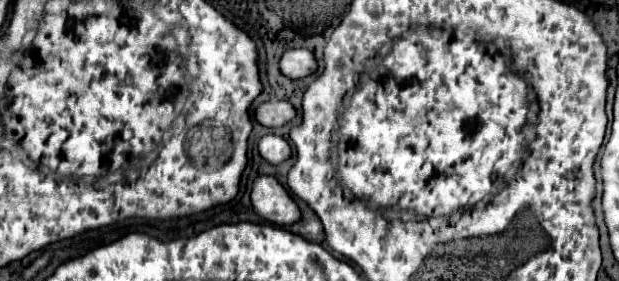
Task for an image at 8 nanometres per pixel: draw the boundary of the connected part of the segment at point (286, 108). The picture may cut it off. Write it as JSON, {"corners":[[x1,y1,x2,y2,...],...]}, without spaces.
{"corners":[[272,98,264,104,260,104,256,108,256,120,266,126,266,128,278,128,286,122,290,122,294,116,296,116,296,110,290,102,286,100,278,100,278,98]]}

